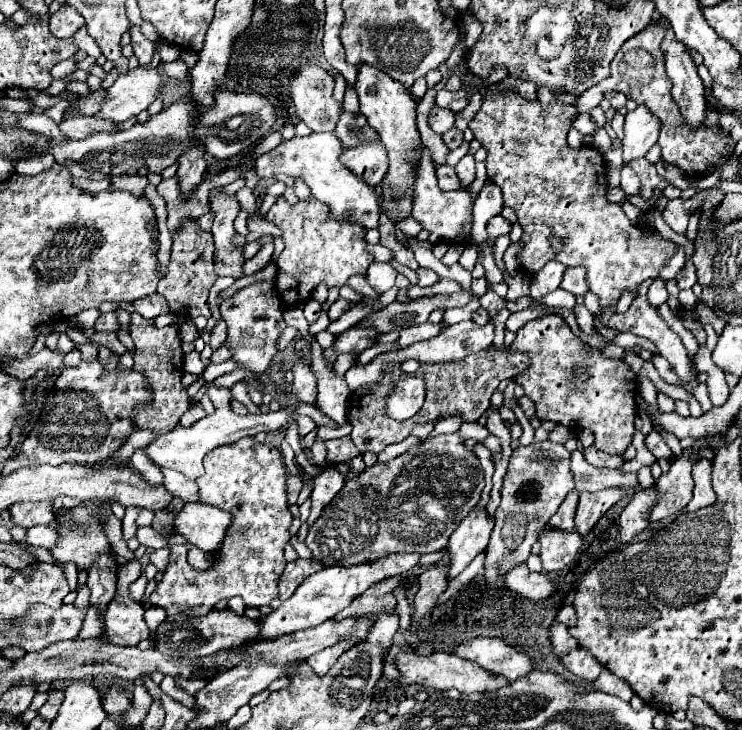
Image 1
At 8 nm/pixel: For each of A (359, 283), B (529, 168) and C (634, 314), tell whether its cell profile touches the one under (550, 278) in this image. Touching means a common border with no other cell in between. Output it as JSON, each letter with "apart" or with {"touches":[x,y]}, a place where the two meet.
{"A":"apart","B":{"touches":[547,262]},"C":"apart"}

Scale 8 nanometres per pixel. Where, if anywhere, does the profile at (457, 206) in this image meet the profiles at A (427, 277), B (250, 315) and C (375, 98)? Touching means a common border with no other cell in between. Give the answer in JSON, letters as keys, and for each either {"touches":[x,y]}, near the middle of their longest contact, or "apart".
{"A":"apart","B":"apart","C":{"touches":[414,181]}}

